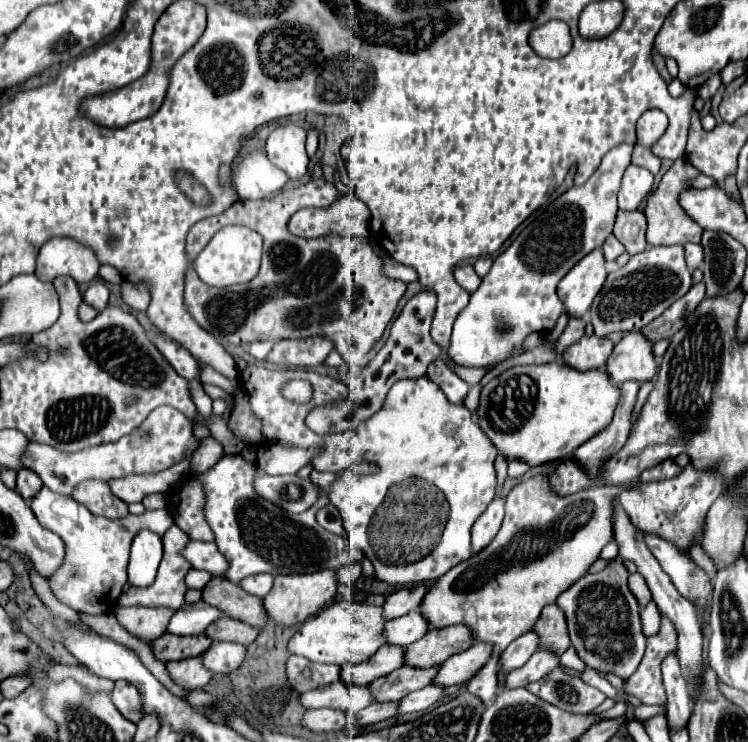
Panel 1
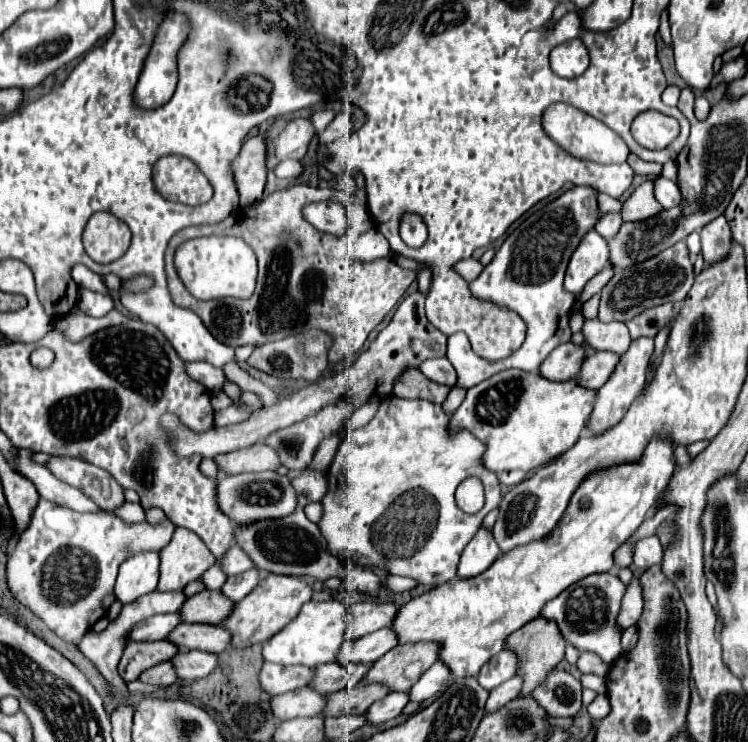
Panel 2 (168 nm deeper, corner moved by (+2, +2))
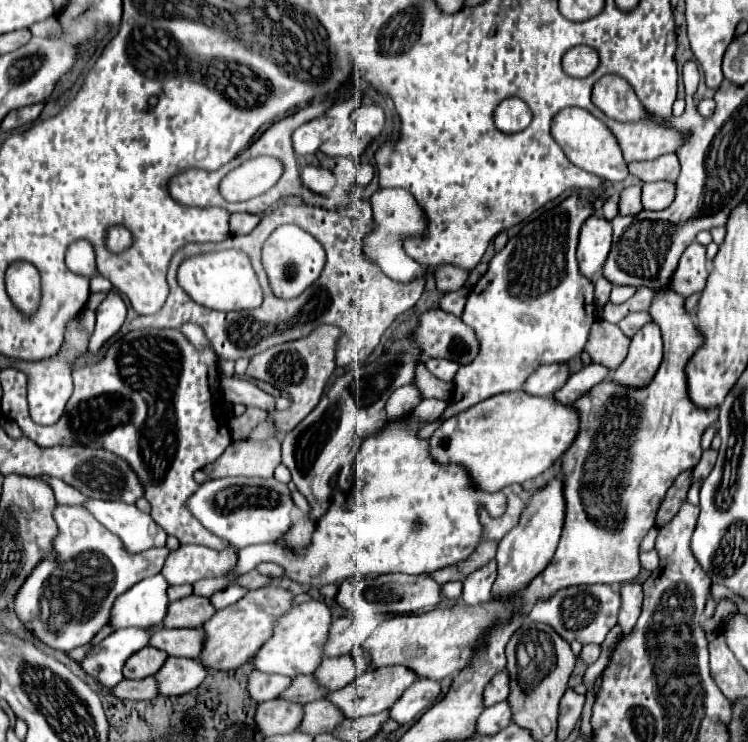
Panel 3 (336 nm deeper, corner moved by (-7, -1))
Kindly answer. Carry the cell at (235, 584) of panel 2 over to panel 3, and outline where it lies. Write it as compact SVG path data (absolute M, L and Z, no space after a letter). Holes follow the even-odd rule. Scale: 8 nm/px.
M229 585L227 589L215 593L215 595L211 597L211 603L215 605L215 609L223 609L223 607L229 607L229 605L237 603L239 599L243 599L247 591L249 591L247 587L241 587L241 585Z

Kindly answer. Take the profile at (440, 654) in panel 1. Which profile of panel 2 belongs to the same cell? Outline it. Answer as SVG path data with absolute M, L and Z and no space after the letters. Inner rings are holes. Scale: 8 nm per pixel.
M430 644L394 646L370 666L360 684L382 684L390 692L408 692L434 662L434 646Z

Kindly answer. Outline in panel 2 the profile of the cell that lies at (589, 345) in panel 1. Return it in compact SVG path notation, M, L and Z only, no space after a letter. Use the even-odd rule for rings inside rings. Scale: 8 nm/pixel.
M566 342L546 356L546 360L538 368L538 374L552 382L574 380L582 362L584 362L584 348Z

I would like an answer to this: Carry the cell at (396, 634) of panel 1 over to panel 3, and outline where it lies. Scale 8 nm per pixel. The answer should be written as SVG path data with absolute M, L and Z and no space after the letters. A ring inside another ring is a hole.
M347 653L345 657L325 659L315 671L315 677L323 687L337 691L349 685L363 671L367 671L367 657L363 657L363 653Z

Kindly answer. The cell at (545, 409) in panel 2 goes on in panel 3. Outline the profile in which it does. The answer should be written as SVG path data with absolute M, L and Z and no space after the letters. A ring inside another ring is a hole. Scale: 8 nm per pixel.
M523 389L515 393L501 393L473 405L471 409L449 417L433 435L431 435L431 455L439 463L461 463L473 483L483 491L501 491L513 483L523 483L547 471L557 459L563 457L567 445L573 445L575 435L579 433L579 411L573 405L563 405L555 397L531 397Z

